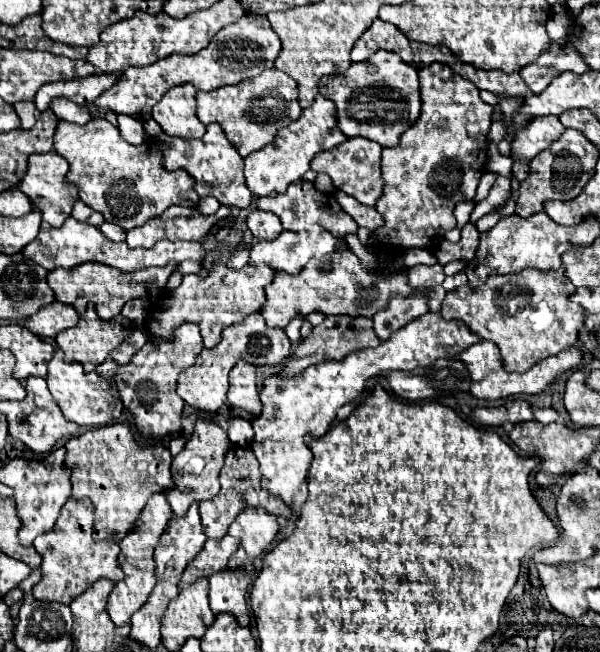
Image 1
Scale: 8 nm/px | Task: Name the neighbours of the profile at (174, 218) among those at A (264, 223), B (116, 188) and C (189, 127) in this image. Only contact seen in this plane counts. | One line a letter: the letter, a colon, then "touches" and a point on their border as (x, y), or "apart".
A: apart
B: touches (161, 214)
C: apart

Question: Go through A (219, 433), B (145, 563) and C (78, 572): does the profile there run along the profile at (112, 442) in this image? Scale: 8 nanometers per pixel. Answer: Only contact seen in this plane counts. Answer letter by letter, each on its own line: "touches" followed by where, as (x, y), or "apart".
A: touches (170, 476)
B: touches (139, 514)
C: touches (93, 519)

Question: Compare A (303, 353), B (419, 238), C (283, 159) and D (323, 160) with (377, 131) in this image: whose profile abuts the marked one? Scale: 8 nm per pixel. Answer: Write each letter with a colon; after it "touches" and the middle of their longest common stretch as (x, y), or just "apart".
A: apart
B: touches (417, 118)
C: touches (336, 113)
D: touches (367, 139)

